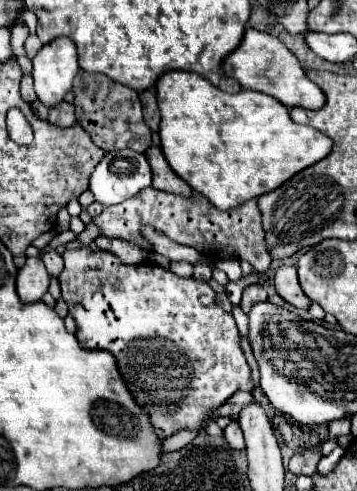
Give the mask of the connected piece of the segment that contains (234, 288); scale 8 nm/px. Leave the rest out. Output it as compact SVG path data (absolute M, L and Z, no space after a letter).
M255 273L255 275L249 275L249 277L242 277L237 282L230 281L227 284L226 294L229 295L229 301L231 301L233 307L240 305L243 289L245 289L249 283L257 283L257 273Z

